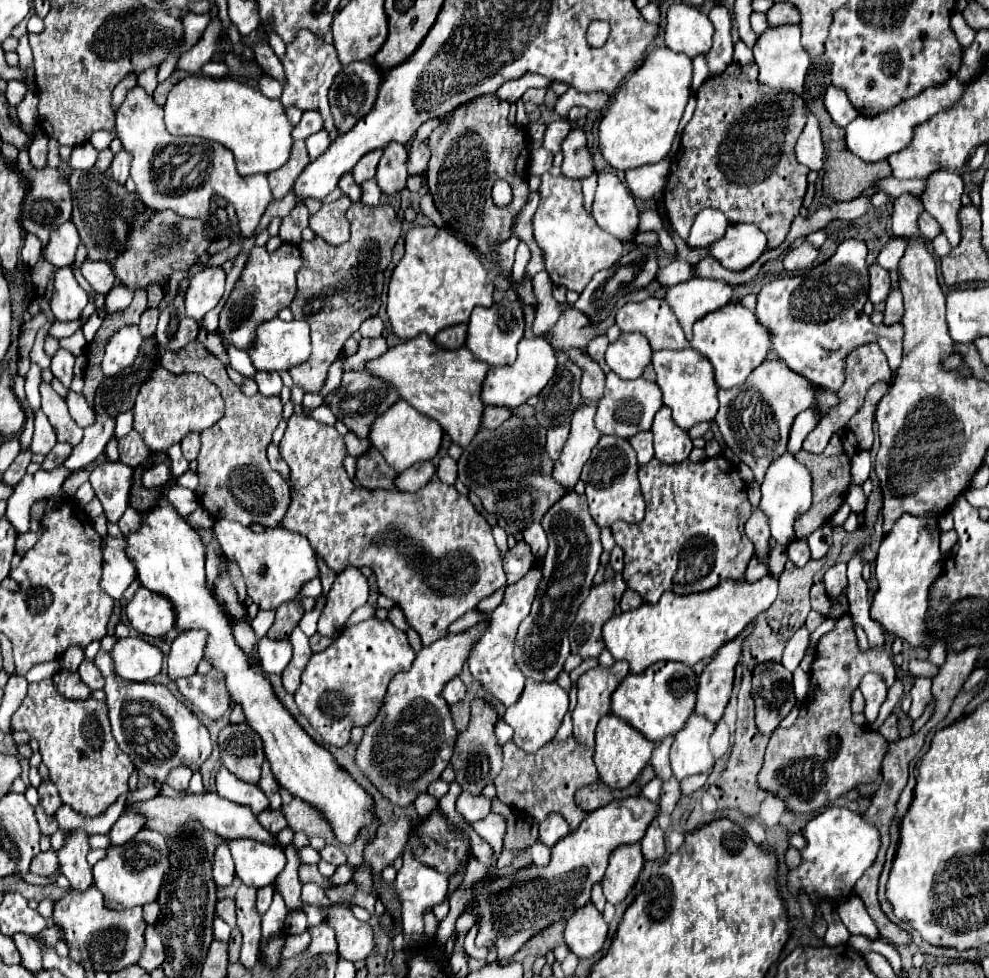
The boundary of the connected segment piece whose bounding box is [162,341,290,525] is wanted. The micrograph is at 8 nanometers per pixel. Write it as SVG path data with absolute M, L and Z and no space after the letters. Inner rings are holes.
M198 341L188 343L186 347L172 351L168 349L162 355L162 367L172 371L172 373L200 373L204 377L208 377L210 381L214 381L214 385L218 385L218 389L222 391L222 397L226 401L226 411L224 417L212 425L210 429L206 429L202 433L202 449L198 455L198 477L200 477L200 485L196 489L196 497L200 499L202 507L206 507L214 519L232 519L232 521L240 521L240 523L274 523L278 525L290 505L290 491L286 481L280 477L278 471L274 471L266 459L266 447L272 441L272 433L278 425L278 421L282 419L282 399L280 395L262 395L256 393L252 397L246 397L238 385L234 385L234 381L228 377L226 367Z

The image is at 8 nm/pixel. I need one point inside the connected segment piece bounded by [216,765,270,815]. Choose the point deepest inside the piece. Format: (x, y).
(230, 787)

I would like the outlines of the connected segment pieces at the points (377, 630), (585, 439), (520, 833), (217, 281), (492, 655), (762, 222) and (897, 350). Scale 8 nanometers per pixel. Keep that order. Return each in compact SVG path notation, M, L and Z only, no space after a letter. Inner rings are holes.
M370 617L362 623L348 627L346 633L342 633L328 649L312 655L312 659L308 661L308 665L302 673L302 683L300 683L298 691L294 693L296 705L298 705L300 713L310 721L310 725L322 735L324 743L334 745L334 747L344 747L350 741L350 729L354 725L366 727L374 721L376 713L384 705L384 695L386 695L388 683L392 681L392 677L396 673L408 671L414 657L416 657L416 653L412 651L404 631L396 629L390 619Z
M584 403L574 411L570 437L560 457L554 463L556 481L566 485L568 489L574 489L580 477L580 471L590 457L590 451L596 447L596 443L602 437L602 433L594 425L594 415L596 415L594 403Z
M492 799L492 811L500 813L508 821L508 833L504 839L504 849L497 861L497 868L506 867L516 859L516 851L528 851L532 843L538 839L538 821L532 817L522 817L510 807L506 807L500 799Z
M208 267L196 273L186 293L186 313L190 317L196 317L196 321L202 321L204 315L222 299L224 281L226 271L222 267Z
M542 565L538 567L532 567L518 583L510 585L506 589L506 595L504 595L504 601L500 603L500 607L496 607L492 613L478 613L478 611L468 611L464 613L464 617L456 619L448 631L450 633L458 633L462 629L470 629L472 625L476 625L478 621L482 619L488 619L488 627L484 631L484 637L480 637L476 649L472 649L470 653L470 659L468 659L468 667L470 667L470 673L482 683L482 687L490 693L490 699L492 701L498 701L502 703L504 707L512 707L522 691L524 691L524 673L516 667L516 663L512 663L512 649L514 649L514 637L516 637L516 629L520 625L520 621L526 617L526 613L530 611L532 607L532 601L534 601L534 595L536 595L536 585L540 583L540 573L542 573Z
M732 61L720 77L710 77L700 87L696 109L680 141L680 149L670 163L670 175L664 189L664 205L676 233L686 239L694 217L704 207L720 209L730 223L754 223L768 237L768 249L776 249L788 235L792 219L802 207L806 193L808 167L800 165L794 155L796 139L806 125L806 103L792 93L762 87L758 81L758 65L742 65Z
M846 239L838 245L836 253L810 269L804 275L794 275L794 277L778 277L770 283L766 283L760 293L758 293L758 305L756 305L756 315L760 317L760 323L766 323L772 333L772 351L776 351L778 359L782 359L786 365L792 365L792 371L804 375L808 381L828 387L832 391L838 391L844 385L844 367L846 367L846 357L850 351L854 351L860 345L866 343L878 343L882 351L888 357L890 369L896 371L902 361L902 337L904 329L902 327L876 327L868 315L862 313L862 307L866 303L866 297L858 297L856 293L868 293L870 283L868 283L868 263L866 263L866 243L862 239Z

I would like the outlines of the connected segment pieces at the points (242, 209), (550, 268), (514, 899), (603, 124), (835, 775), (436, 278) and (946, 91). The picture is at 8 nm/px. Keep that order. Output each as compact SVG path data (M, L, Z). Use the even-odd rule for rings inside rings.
M134 87L126 93L124 101L116 109L116 129L122 147L132 153L132 169L130 177L136 183L136 191L148 207L158 211L172 209L184 217L196 217L206 223L210 229L210 201L214 195L226 199L234 205L238 227L242 235L250 237L258 227L258 221L272 201L270 187L266 175L248 175L242 177L236 171L236 163L232 151L214 141L198 139L198 137L174 137L164 127L164 111L150 93L142 87ZM178 159L178 167L174 161ZM168 161L170 169L168 169Z
M544 147L536 149L530 157L530 175L540 175L540 203L534 213L534 237L546 255L546 271L554 285L564 285L566 289L582 293L596 271L612 267L624 249L622 241L608 231L600 229L592 215L584 211L582 205L582 185L578 179L552 177L552 153Z
M626 797L612 801L596 811L592 811L578 827L578 831L570 833L558 845L552 847L552 861L548 867L530 867L520 873L518 881L510 891L496 899L474 901L480 911L480 933L476 939L478 947L488 947L488 943L496 943L498 961L512 957L534 933L548 927L554 921L568 919L572 911L580 905L586 905L590 899L590 889L596 881L602 881L608 857L618 845L638 843L650 821L658 815L658 803L648 801L646 797Z
M654 47L642 67L622 85L604 109L598 127L598 149L610 167L628 171L658 163L670 151L678 123L688 105L692 85L692 59L668 47Z
M842 617L840 621L836 621L836 627L832 631L820 637L816 647L816 657L812 663L812 679L810 679L812 683L808 691L808 697L812 697L812 709L800 709L800 715L790 729L778 727L770 737L764 765L758 773L760 789L780 797L786 803L786 807L794 813L812 813L820 807L828 807L834 799L846 795L852 787L860 783L872 783L880 775L880 765L888 743L880 733L860 727L850 719L852 692L859 686L862 677L870 672L880 672L883 677L886 677L888 685L894 683L894 663L890 655L884 649L862 653L852 627L852 619Z
M416 225L410 227L406 233L406 253L400 259L400 263L394 267L394 273L388 283L388 319L394 329L394 333L408 341L412 337L418 337L420 333L426 333L434 337L440 329L466 323L470 319L470 313L476 305L492 307L492 291L494 285L488 281L488 273L480 263L478 253L464 245L460 239L456 239L446 229L440 229L436 225Z
M952 77L950 81L944 81L942 85L924 89L924 93L920 93L920 97L912 97L880 115L874 115L874 117L858 115L854 121L850 121L846 125L846 147L868 163L882 161L882 159L890 157L892 153L898 153L912 141L912 133L914 133L916 125L920 125L928 117L934 117L940 111L952 109L952 105L956 105L962 99L962 93L964 93L964 85L956 77Z

